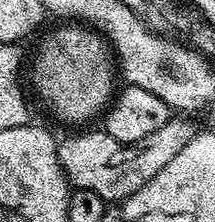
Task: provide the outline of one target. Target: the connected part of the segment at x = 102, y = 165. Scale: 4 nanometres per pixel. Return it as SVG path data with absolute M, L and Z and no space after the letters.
M169 117L158 132L150 132L146 140L137 142L119 142L102 128L69 133L72 134L69 138L61 137L58 142L58 158L64 175L77 190L98 192L98 196L109 204L123 203L125 198L132 198L138 188L150 184L150 180L154 180L154 176L158 176L158 172L162 172L162 168L166 168L166 164L170 164L170 160L174 160L174 156L178 156L178 152L196 137L197 127L192 127L184 118L187 117Z

